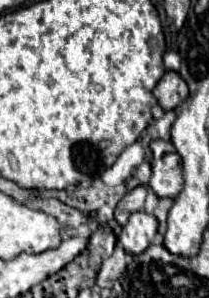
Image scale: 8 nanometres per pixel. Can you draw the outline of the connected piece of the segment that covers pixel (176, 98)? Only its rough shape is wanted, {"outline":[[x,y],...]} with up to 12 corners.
{"outline":[[165,71],[153,95],[171,111],[189,89],[177,71]]}

